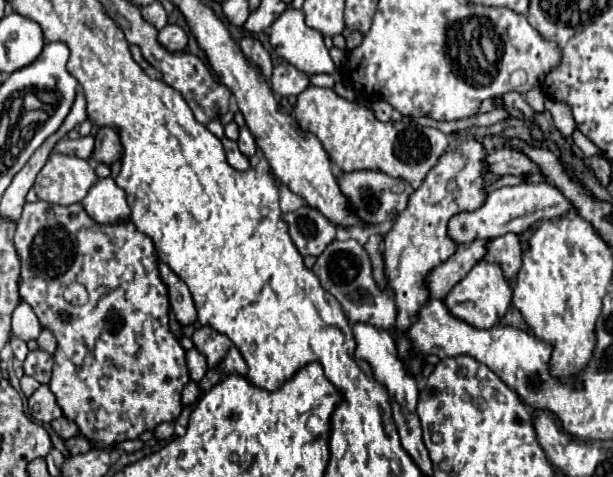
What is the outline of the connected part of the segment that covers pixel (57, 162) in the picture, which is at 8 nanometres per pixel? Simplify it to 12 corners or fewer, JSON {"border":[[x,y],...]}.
{"border":[[54,152],[34,190],[44,202],[82,202],[98,176],[88,160]]}

